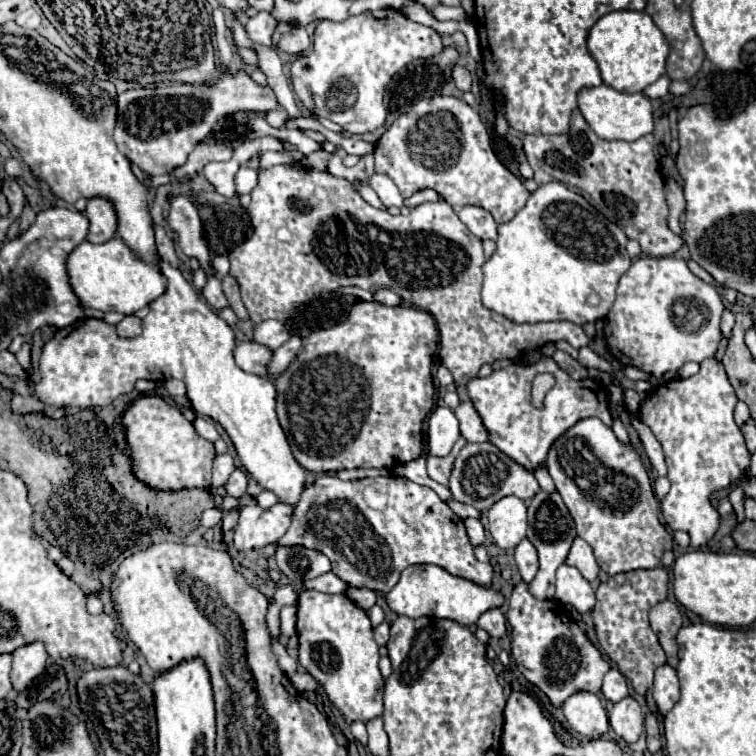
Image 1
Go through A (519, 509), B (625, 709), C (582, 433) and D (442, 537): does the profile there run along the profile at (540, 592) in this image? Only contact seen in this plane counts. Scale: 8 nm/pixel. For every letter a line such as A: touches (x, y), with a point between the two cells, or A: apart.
A: touches (527, 520)
B: apart
C: touches (568, 512)
D: apart

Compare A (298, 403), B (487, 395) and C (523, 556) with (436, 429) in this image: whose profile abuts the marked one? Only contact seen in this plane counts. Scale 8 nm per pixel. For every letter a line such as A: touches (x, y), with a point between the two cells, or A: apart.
A: touches (432, 410)
B: apart
C: apart

